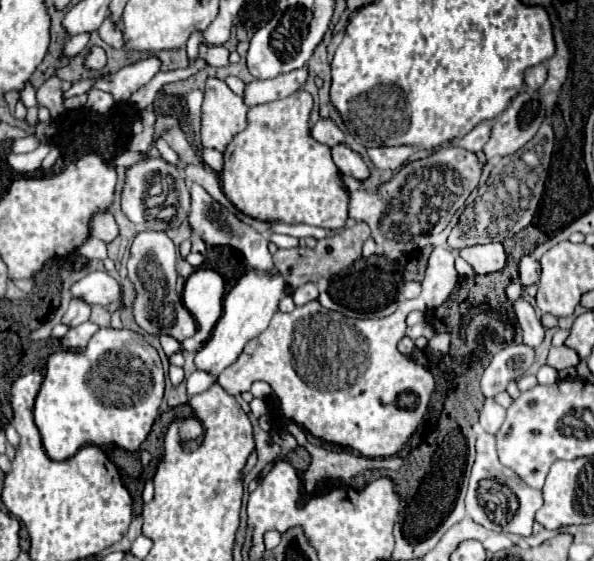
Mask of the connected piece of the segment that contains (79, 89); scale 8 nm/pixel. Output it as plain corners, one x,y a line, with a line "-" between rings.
93,76
93,78
87,78
87,80
83,80
83,82
77,82
77,84
73,84
71,86
71,90
69,92
65,92
65,98
69,98
69,96
79,96
79,94
85,94
93,84
97,82
97,78

